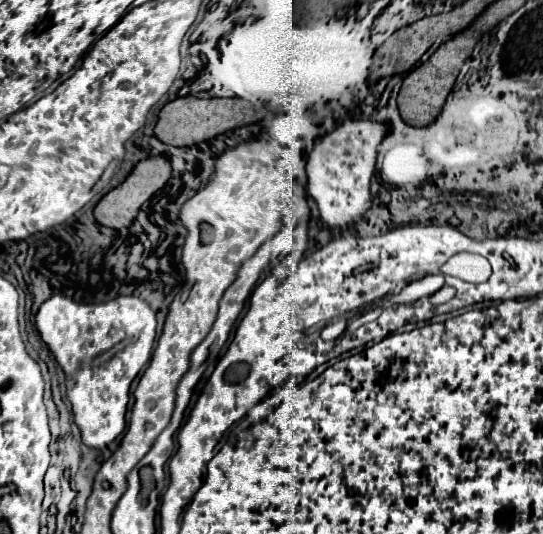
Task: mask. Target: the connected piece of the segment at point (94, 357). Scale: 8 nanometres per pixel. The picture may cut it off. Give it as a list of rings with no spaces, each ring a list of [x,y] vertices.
[[[56,294],[40,306],[40,310],[36,314],[36,328],[40,332],[40,338],[46,342],[46,346],[50,348],[56,362],[62,366],[62,370],[66,374],[66,396],[72,404],[74,422],[80,428],[82,442],[86,442],[92,448],[106,448],[116,436],[120,436],[124,432],[126,406],[130,400],[130,384],[138,376],[138,372],[148,364],[148,360],[152,356],[157,336],[157,319],[154,310],[138,296],[118,296],[110,302],[89,302],[88,304],[87,302],[74,302],[72,298]]]

